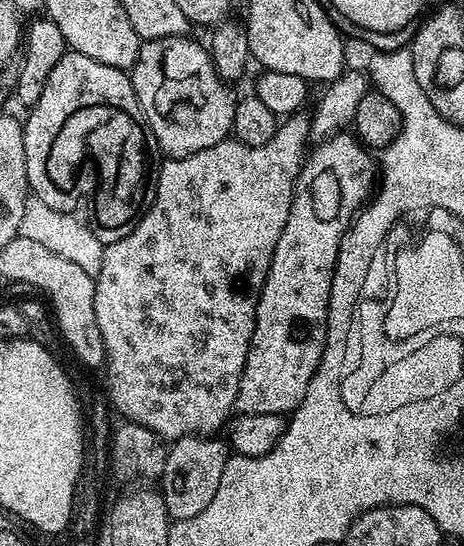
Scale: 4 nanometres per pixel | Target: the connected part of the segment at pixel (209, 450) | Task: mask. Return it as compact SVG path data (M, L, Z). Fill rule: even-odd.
M186 436L174 441L168 447L165 470L161 477L161 491L167 507L167 515L171 517L172 521L193 518L193 514L201 514L201 510L205 510L205 506L209 506L213 494L217 494L221 474L225 474L229 444L226 439L215 439L219 438Z

